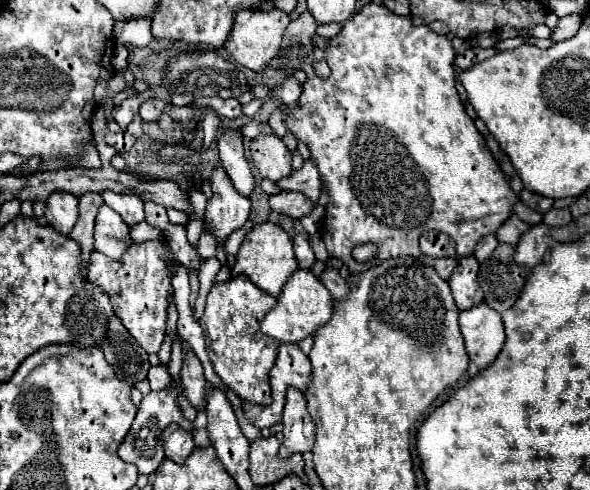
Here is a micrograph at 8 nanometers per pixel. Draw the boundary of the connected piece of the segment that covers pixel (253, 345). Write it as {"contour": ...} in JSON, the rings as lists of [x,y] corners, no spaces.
{"contour":[[[246,275],[232,277],[210,289],[206,297],[206,311],[200,319],[206,349],[216,375],[242,399],[256,405],[268,405],[270,385],[268,373],[274,365],[278,341],[260,333],[262,317],[276,305],[276,299],[260,291]]]}

